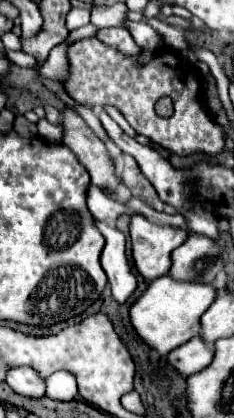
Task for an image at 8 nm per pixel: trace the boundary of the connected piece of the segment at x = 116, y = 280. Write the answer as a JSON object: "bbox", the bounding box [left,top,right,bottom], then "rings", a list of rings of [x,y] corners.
{"bbox":[94,221,136,303],"rings":[[[94,221],[96,227],[100,229],[100,233],[106,239],[104,245],[104,253],[100,257],[102,261],[102,269],[108,275],[108,283],[112,287],[112,295],[118,303],[124,303],[136,289],[136,275],[132,273],[128,259],[126,259],[126,243],[124,243],[124,235],[114,229],[108,227],[102,221]]]}

